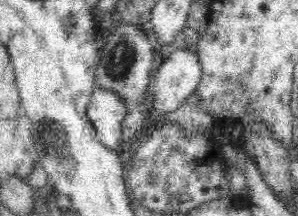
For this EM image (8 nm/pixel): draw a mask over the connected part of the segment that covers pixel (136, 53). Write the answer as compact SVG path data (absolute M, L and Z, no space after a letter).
M118 23L108 36L104 48L100 49L98 68L95 74L97 87L106 88L115 92L124 101L127 113L122 123L122 142L132 142L140 134L140 130L146 124L146 116L151 108L146 104L146 94L151 84L151 76L158 64L158 53L150 45L150 40L143 28L129 23Z

